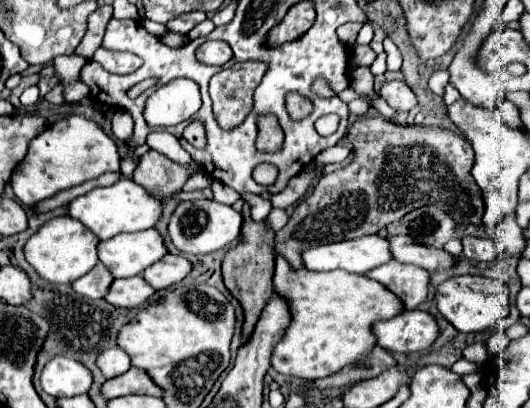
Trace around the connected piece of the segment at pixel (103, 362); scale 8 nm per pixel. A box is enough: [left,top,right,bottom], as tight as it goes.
[97,347,131,379]

